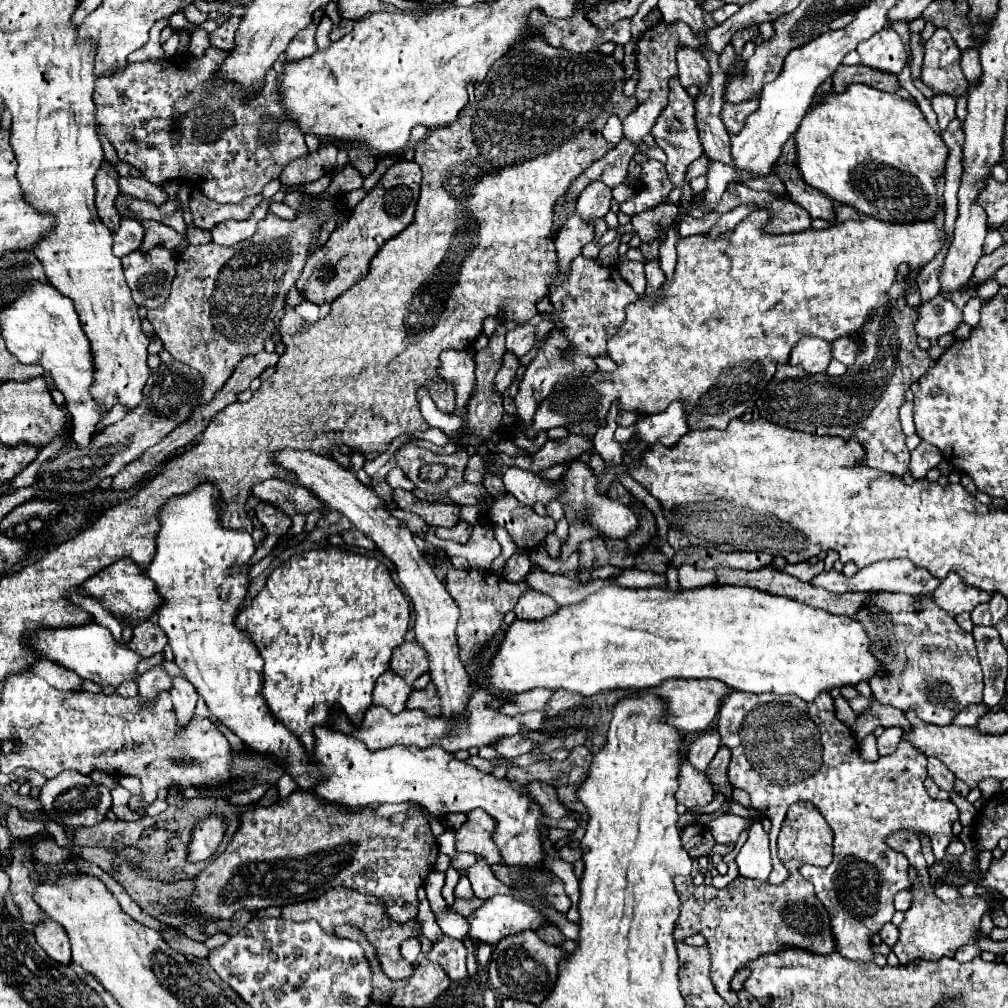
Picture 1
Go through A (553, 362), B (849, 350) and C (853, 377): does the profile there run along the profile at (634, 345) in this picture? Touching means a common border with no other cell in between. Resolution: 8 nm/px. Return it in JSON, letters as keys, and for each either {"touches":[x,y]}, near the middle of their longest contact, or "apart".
{"A":{"touches":[549,394]},"B":{"touches":[842,336]},"C":{"touches":[887,292]}}

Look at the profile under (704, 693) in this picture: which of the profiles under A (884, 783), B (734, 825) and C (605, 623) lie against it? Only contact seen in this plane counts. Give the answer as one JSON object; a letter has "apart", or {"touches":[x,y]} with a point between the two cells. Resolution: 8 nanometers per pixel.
{"A":{"touches":[719,705]},"B":"apart","C":{"touches":[692,678]}}

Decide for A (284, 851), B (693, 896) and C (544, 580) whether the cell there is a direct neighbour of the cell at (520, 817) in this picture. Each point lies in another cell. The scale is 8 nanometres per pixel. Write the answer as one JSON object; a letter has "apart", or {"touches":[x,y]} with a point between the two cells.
{"A":{"touches":[327,800]},"B":"apart","C":"apart"}

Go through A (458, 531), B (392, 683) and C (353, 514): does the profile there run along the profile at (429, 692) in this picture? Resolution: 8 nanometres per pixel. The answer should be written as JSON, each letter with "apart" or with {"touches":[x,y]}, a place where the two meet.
{"A":"apart","B":{"touches":[407,698]},"C":{"touches":[437,696]}}

